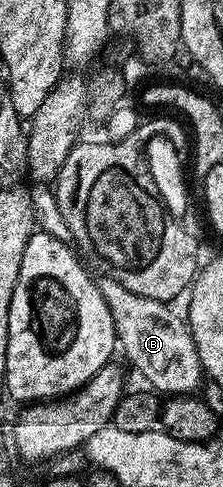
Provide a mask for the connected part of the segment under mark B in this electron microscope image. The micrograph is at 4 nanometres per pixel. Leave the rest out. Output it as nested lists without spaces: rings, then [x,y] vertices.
[[[105,275],[99,276],[97,282],[104,303],[108,303],[108,311],[112,311],[117,348],[134,364],[135,371],[147,381],[146,385],[158,395],[197,394],[204,384],[204,374],[189,324],[179,314],[178,318],[165,301],[136,295],[136,291],[128,291],[128,287]]]

